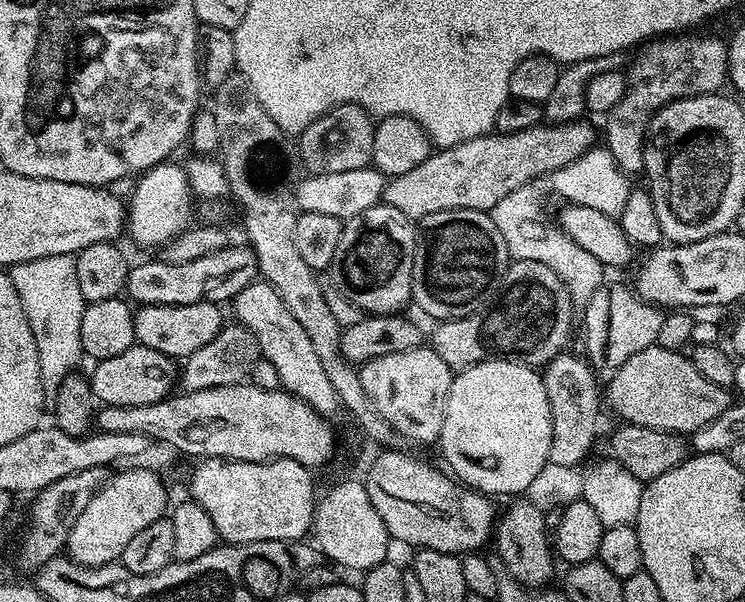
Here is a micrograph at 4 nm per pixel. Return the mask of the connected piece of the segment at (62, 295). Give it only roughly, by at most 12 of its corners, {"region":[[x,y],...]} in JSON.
{"region":[[75,255],[11,265],[45,389],[82,360]]}

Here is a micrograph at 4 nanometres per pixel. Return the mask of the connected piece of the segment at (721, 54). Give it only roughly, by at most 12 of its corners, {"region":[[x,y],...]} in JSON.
{"region":[[674,34],[645,43],[607,113],[603,143],[629,178],[675,100],[729,83],[728,44]]}

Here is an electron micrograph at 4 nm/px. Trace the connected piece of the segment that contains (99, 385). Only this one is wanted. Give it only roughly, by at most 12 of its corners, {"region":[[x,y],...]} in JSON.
{"region":[[135,343],[95,365],[101,405],[167,400],[178,364]]}

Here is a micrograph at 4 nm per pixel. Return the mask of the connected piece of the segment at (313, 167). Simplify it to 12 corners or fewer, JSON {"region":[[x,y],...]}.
{"region":[[357,104],[323,112],[299,133],[311,175],[372,163],[372,113]]}

